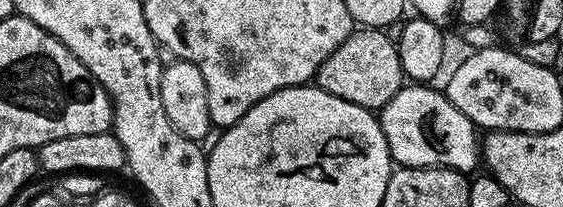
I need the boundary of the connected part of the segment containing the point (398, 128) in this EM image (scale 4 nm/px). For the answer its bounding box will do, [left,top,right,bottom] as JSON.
[377,85,481,173]

